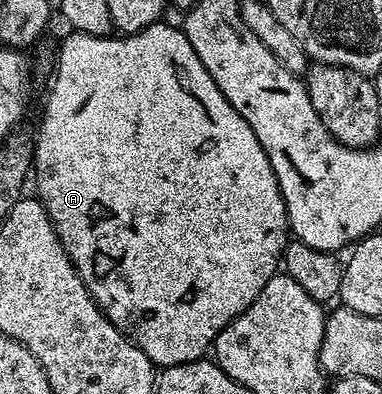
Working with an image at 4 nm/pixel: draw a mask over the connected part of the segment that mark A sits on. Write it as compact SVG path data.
M162 20L137 34L108 38L76 32L70 35L57 54L57 75L53 78L53 87L45 102L45 115L33 142L32 173L35 178L37 174L36 197L41 199L71 264L95 304L121 334L130 338L153 361L154 367L178 366L204 359L208 355L205 353L208 350L210 353L216 343L219 332L223 332L223 328L232 324L244 310L251 308L255 296L263 292L267 280L271 280L282 265L291 231L289 213L285 210L271 160L267 152L263 152L263 144L259 144L255 132L251 132L251 124L247 124L247 120L231 108L227 96L219 92L207 68L203 68L195 48L191 48L191 40L187 40L182 27L170 26Z

